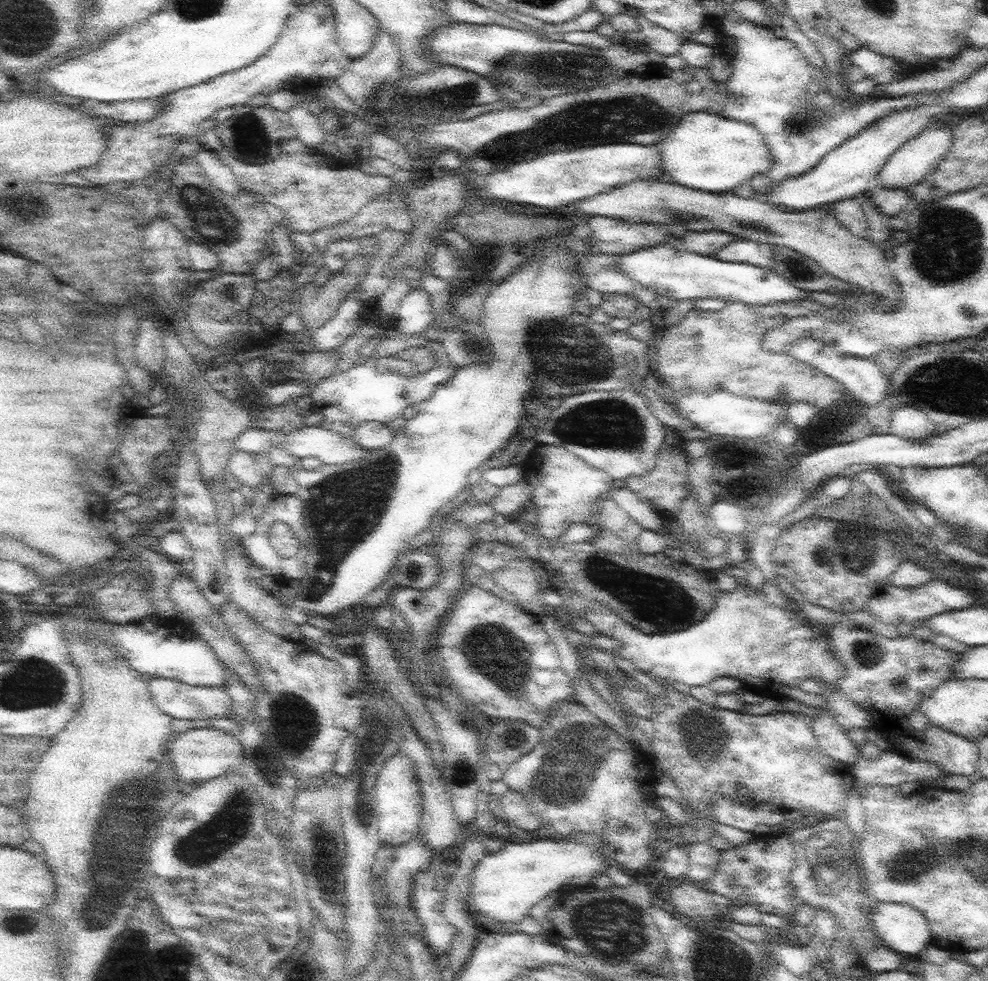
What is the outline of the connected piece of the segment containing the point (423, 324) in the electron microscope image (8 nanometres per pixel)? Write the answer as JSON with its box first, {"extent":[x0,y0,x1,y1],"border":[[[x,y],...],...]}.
{"extent":[391,285,435,335],"border":[[[420,285],[401,302],[398,312],[391,318],[391,324],[406,335],[414,335],[424,333],[434,320],[435,312],[430,294]]]}

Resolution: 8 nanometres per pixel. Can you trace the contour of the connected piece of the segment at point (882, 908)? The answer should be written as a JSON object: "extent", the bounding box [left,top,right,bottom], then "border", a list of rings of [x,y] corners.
{"extent":[872,902,932,954],"border":[[[875,902],[872,924],[881,944],[900,954],[923,954],[932,943],[924,912],[896,902]]]}

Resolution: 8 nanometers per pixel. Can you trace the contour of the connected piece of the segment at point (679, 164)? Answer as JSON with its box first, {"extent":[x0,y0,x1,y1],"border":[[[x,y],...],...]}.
{"extent":[657,112,772,193],"border":[[[690,112],[678,120],[678,125],[657,144],[660,162],[664,168],[665,178],[682,186],[704,192],[725,193],[750,182],[752,177],[767,173],[772,167],[769,147],[763,140],[763,134],[753,124],[730,120],[712,112]]]}

